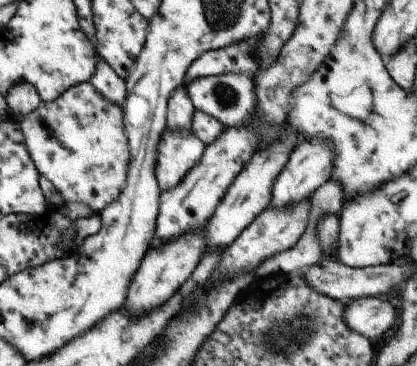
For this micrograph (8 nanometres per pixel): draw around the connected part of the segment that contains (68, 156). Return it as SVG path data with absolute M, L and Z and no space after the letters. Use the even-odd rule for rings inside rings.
M83 83L72 86L55 100L41 103L35 111L18 118L33 164L53 183L66 204L85 204L93 212L100 213L121 194L127 184L127 166L131 160L122 106L103 98L90 83Z

